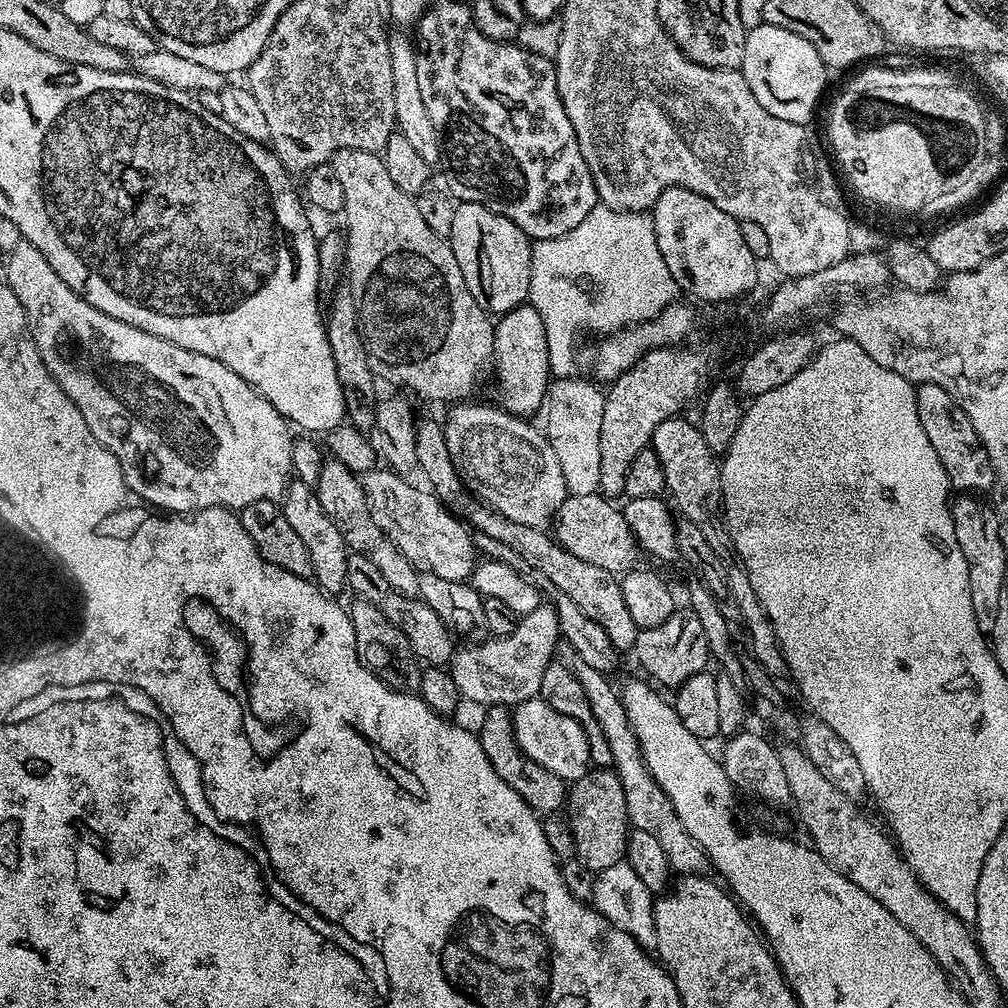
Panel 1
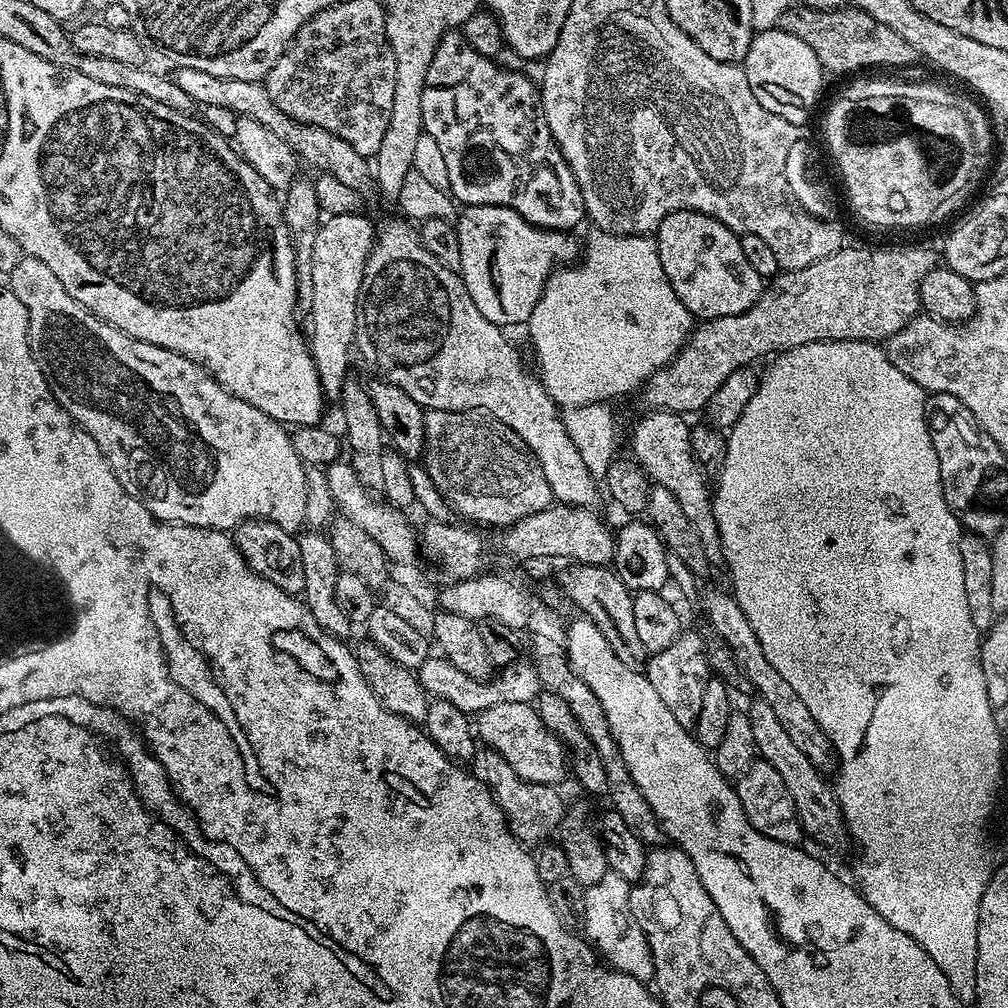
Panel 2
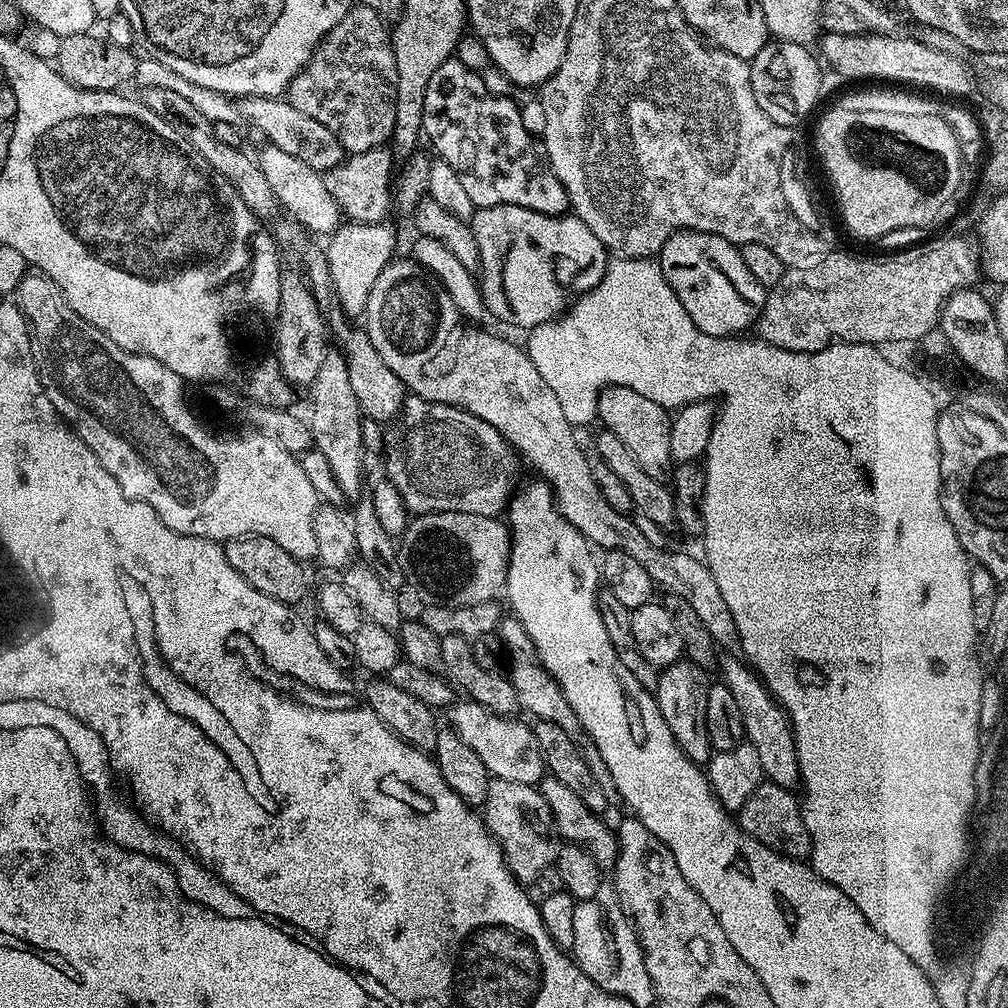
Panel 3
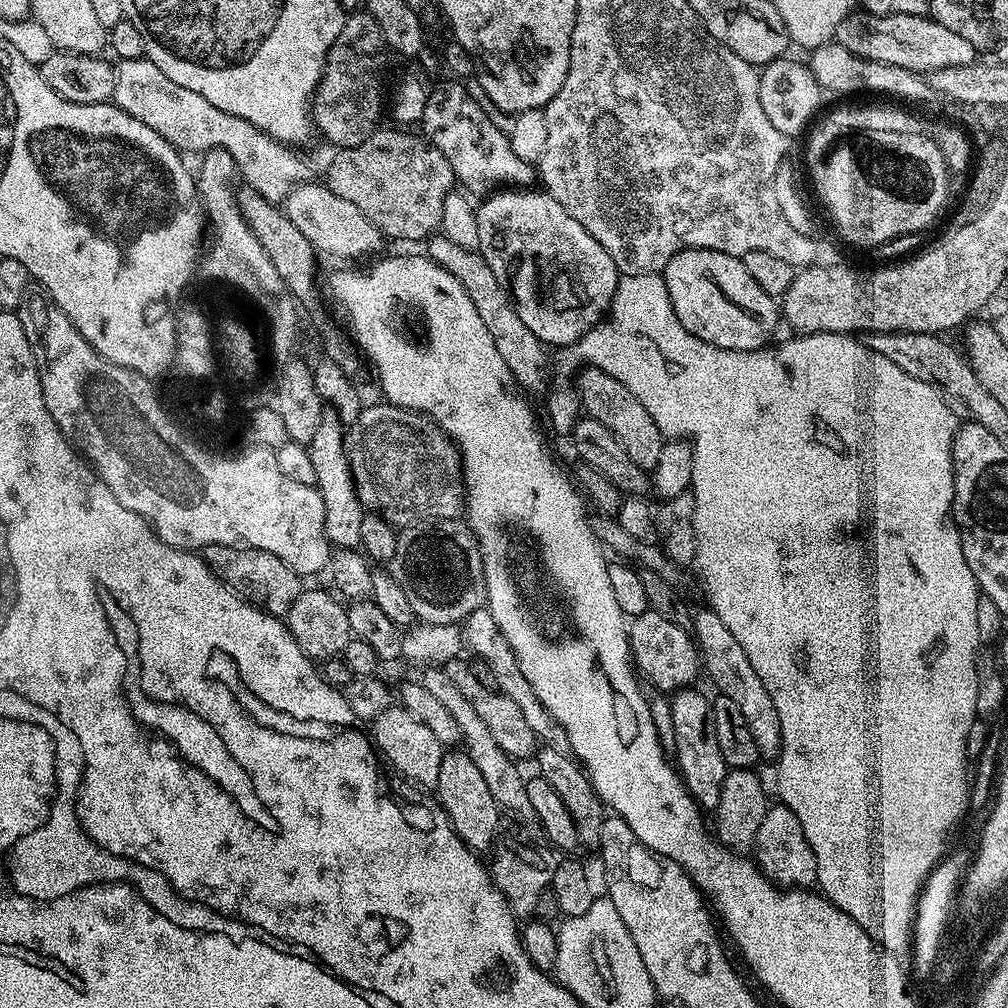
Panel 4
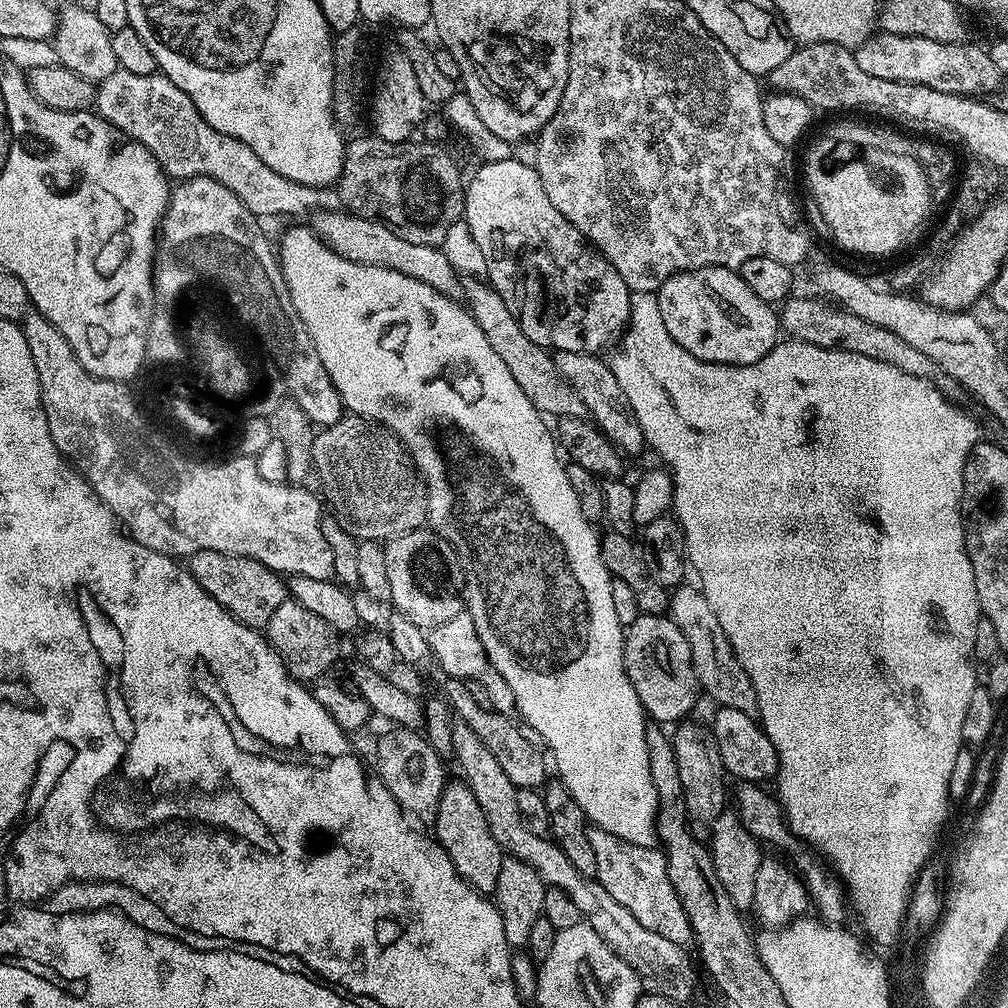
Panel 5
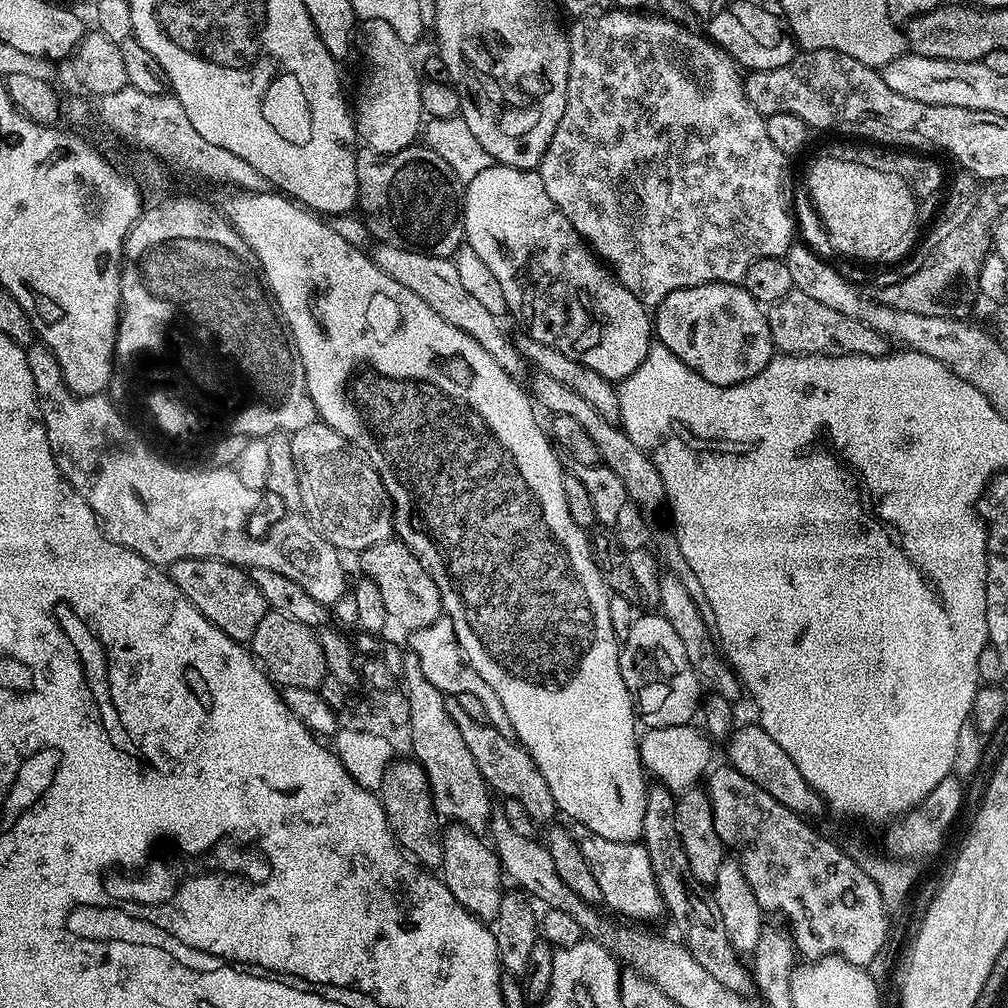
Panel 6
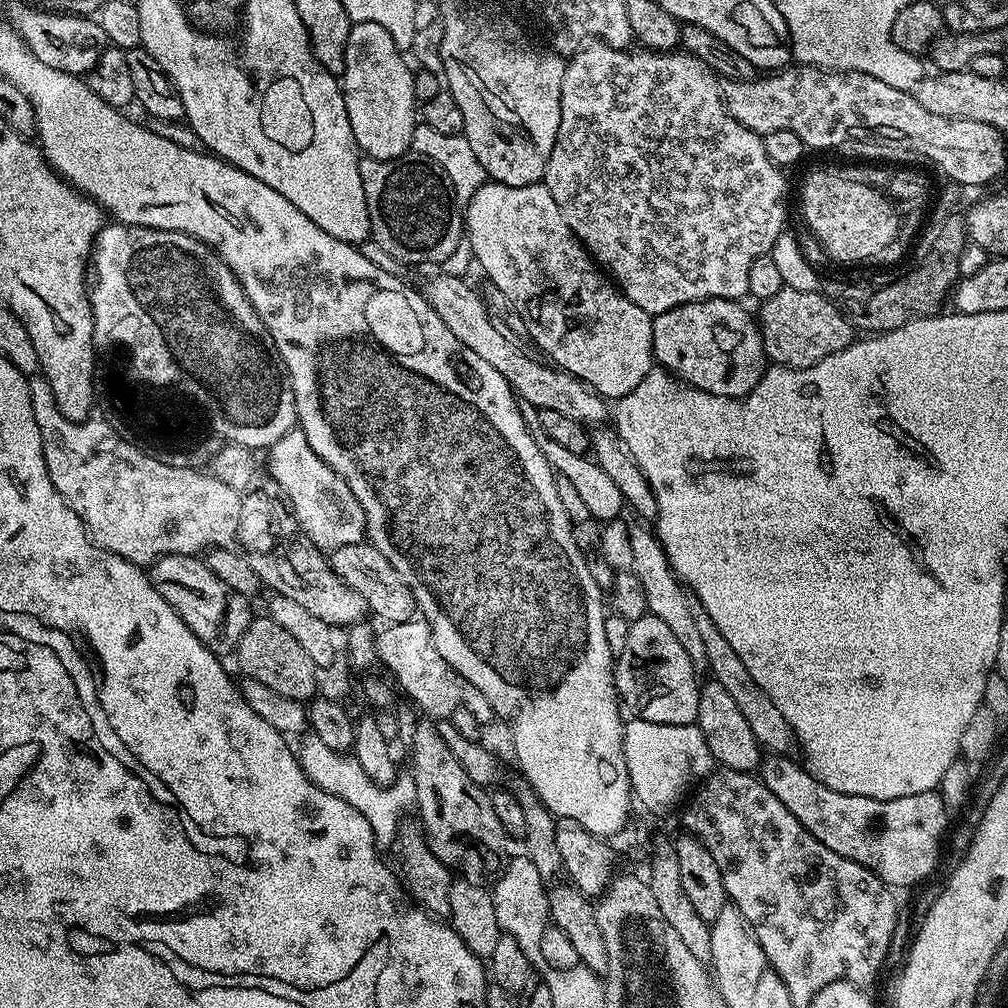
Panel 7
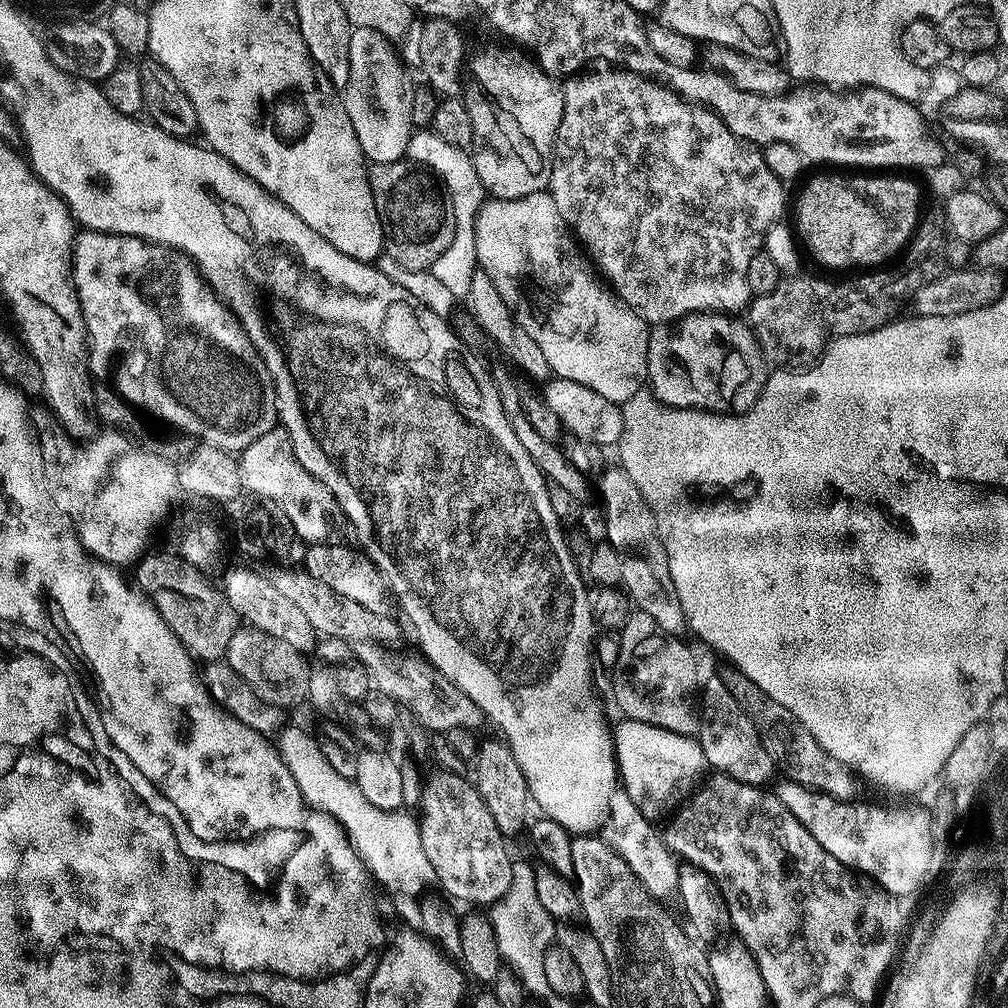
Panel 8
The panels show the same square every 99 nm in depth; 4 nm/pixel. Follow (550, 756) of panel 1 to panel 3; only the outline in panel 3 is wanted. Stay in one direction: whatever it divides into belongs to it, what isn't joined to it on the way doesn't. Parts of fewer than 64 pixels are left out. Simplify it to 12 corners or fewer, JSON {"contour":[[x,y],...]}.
{"contour":[[465,699],[446,715],[495,779],[539,785],[531,727]]}

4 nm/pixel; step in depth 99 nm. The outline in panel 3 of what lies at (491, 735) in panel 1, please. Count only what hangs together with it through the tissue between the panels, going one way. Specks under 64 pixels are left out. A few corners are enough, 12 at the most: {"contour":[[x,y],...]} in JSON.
{"contour":[[489,779],[482,815],[535,885],[562,841],[539,787]]}

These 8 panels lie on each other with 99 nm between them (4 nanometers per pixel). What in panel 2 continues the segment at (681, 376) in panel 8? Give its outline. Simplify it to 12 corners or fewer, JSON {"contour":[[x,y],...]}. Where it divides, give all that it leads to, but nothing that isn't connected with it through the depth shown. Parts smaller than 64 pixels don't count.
{"contour":[[690,210],[654,239],[697,321],[742,314],[765,281],[739,235]]}

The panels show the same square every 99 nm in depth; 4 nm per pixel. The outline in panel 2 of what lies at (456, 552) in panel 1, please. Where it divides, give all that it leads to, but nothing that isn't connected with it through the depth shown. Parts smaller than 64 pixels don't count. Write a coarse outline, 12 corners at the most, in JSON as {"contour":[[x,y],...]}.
{"contour":[[351,463],[327,465],[335,507],[393,565],[418,556],[403,511],[371,500]]}

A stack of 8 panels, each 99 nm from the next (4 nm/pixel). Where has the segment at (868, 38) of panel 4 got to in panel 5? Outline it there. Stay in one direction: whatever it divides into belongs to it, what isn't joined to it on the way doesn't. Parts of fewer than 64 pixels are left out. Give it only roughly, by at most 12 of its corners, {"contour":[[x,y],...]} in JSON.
{"contour":[[885,32],[855,49],[886,82],[971,97],[1002,77],[988,51]]}

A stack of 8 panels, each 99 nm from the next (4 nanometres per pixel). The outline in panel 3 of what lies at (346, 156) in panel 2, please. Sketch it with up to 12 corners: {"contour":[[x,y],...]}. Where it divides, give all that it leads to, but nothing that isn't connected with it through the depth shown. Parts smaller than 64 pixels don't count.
{"contour":[[287,99],[238,104],[267,143],[318,173],[346,158],[334,130]]}

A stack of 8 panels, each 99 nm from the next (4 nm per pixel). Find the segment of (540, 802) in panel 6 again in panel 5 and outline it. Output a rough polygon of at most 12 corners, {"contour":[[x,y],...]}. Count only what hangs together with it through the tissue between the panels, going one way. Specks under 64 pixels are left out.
{"contour":[[465,681],[443,695],[515,788],[543,789],[545,753]]}

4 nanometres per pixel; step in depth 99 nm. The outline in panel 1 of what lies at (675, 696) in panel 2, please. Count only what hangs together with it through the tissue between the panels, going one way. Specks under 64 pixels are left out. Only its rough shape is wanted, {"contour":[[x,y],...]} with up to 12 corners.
{"contour":[[691,610],[639,629],[634,655],[671,690],[710,664]]}

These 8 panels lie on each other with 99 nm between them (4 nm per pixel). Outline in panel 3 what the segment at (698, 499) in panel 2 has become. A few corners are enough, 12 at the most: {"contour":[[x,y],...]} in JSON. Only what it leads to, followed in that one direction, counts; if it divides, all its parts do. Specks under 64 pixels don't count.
{"contour":[[626,386],[597,419],[656,481],[671,477],[669,411]]}

